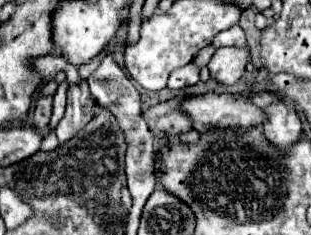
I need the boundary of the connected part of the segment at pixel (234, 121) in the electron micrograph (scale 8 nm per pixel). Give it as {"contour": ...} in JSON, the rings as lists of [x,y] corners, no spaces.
{"contour":[[[233,93],[191,95],[179,103],[179,109],[191,117],[191,125],[199,133],[207,129],[249,129],[263,125],[267,119],[259,107]]]}

